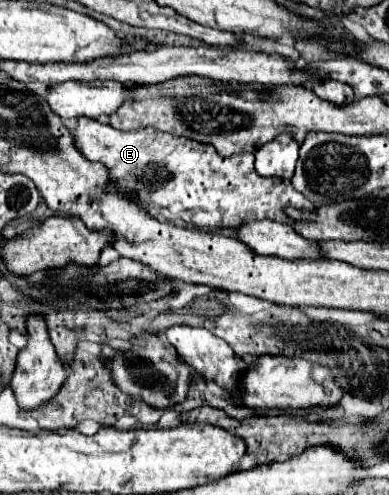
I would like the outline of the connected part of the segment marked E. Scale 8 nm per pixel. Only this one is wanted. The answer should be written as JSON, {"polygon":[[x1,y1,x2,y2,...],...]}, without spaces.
{"polygon":[[79,117,77,127,73,131,75,147,87,157,89,161,99,161,109,171,109,181,121,191,123,195,129,195,133,199,133,193,137,195,137,201,141,201,143,209,155,217,155,219,169,219,169,221,185,221,193,225,207,225,213,229,235,229,245,221,279,221,279,223,291,223,287,215,283,215,283,207,293,205,299,209,313,207,299,191,291,187,291,201,285,195,285,181,275,177,259,177,255,171,254,155,252,153,239,153,231,157,221,157,211,145,195,143,191,139,183,139,171,133,157,131,155,127,143,127,133,131,115,131,109,125,103,125,97,119]]}

